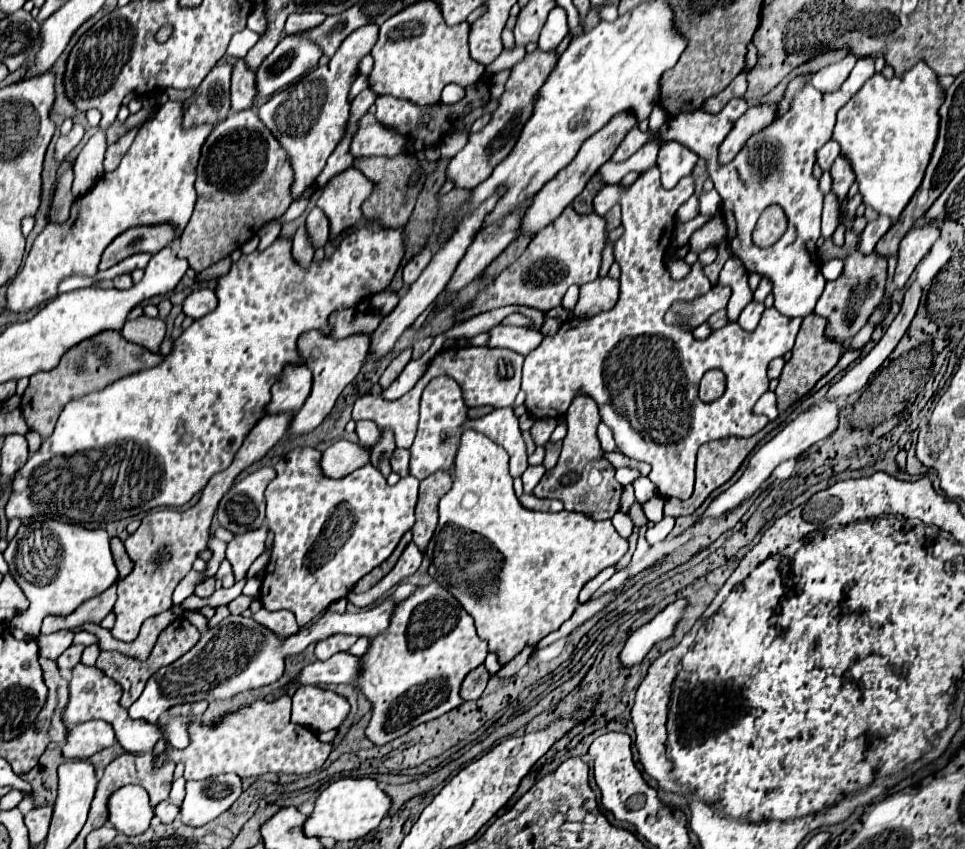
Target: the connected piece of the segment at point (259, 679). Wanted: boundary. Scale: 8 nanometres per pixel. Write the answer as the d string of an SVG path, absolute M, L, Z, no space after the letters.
M401 582L397 586L397 592L383 600L379 606L361 610L357 614L337 614L337 612L325 612L315 624L309 628L301 628L295 636L289 636L287 640L279 640L271 630L257 624L253 618L245 616L229 616L223 622L219 622L215 628L201 634L201 640L191 648L187 654L183 654L173 664L161 668L155 672L143 694L135 700L135 704L129 708L129 716L133 720L145 720L149 724L155 724L163 712L167 712L175 704L183 702L197 702L197 700L217 700L217 698L231 698L243 690L261 688L267 684L273 684L281 678L285 668L285 656L287 654L299 654L303 652L311 642L321 642L335 634L357 634L357 636L375 636L387 628L391 618L391 608L395 602L405 600L415 586L409 582Z

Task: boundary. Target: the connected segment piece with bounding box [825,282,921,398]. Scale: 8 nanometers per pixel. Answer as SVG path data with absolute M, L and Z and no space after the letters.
M913 282L913 284L909 284L909 288L905 292L897 318L891 322L891 326L883 334L883 338L875 344L875 348L865 358L861 358L855 366L851 366L843 374L843 378L829 388L825 398L847 398L849 394L861 390L869 382L869 378L881 368L881 364L887 360L887 356L895 350L899 340L907 332L907 328L917 312L919 300L921 300L921 286L917 282Z

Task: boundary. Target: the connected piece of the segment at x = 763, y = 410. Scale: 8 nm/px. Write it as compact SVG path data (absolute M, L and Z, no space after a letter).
M765 392L759 402L755 404L755 414L763 414L769 420L777 418L777 406L775 406L775 394L773 392Z

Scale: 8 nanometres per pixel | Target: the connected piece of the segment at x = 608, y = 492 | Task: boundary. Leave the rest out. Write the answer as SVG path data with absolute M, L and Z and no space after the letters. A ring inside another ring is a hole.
M589 396L575 398L571 408L565 414L569 432L563 440L563 450L559 456L559 462L555 468L545 472L543 480L535 486L533 496L537 498L557 498L565 504L567 512L581 512L593 520L607 520L613 518L613 514L619 510L619 498L623 492L623 486L615 480L615 468L613 464L603 458L603 450L597 440L597 424L601 422L597 404ZM599 470L601 472L601 484L589 484L589 472Z

